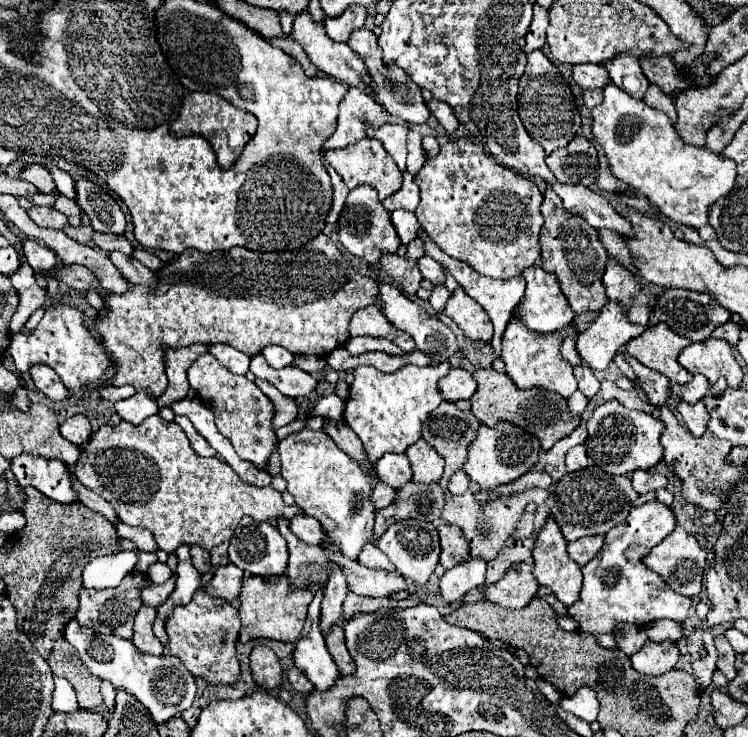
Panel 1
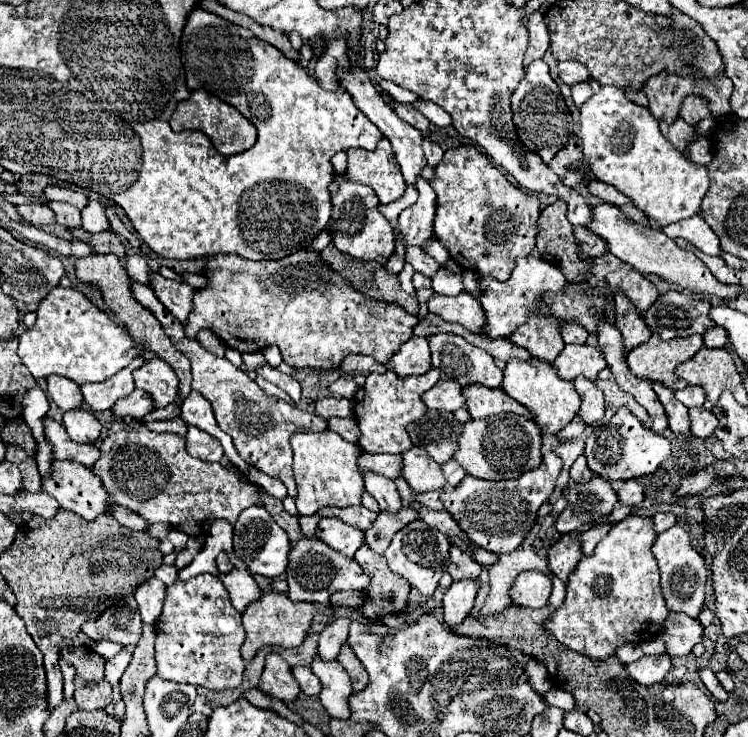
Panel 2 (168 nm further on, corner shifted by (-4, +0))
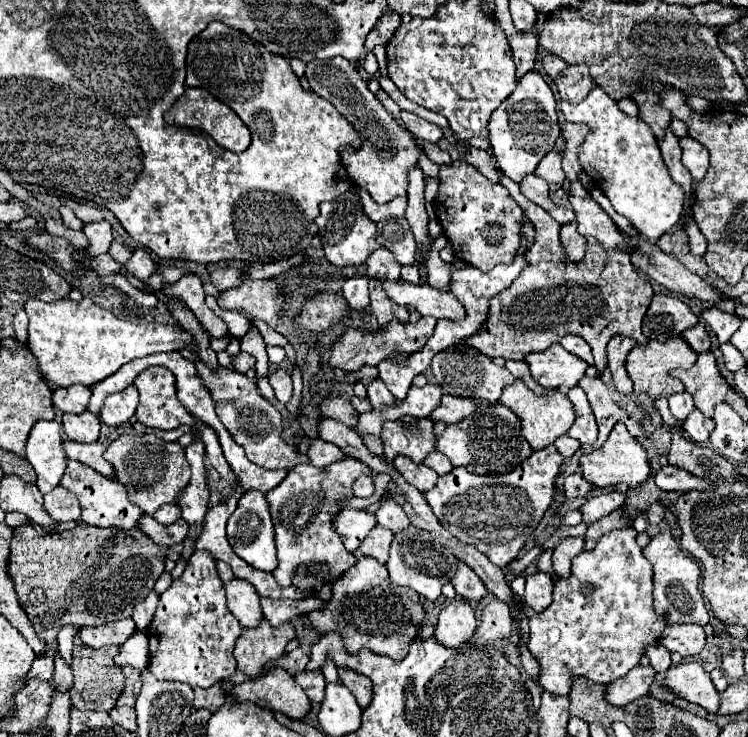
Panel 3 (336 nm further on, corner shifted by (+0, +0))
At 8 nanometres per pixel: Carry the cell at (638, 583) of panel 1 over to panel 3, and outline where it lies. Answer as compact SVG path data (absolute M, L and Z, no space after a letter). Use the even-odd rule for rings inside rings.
M620 529L604 535L594 551L584 551L572 559L572 575L558 579L554 601L542 613L530 617L530 653L540 661L540 685L554 695L568 695L576 677L586 677L598 685L608 685L636 667L648 645L658 643L666 621L652 607L652 565L642 557L636 531Z

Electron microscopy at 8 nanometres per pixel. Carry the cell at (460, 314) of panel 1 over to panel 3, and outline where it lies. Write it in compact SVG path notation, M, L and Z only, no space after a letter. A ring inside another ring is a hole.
M384 281L382 287L386 295L404 307L414 307L420 315L430 315L436 319L460 319L464 317L464 307L450 291L440 291L428 283L406 283L406 281Z

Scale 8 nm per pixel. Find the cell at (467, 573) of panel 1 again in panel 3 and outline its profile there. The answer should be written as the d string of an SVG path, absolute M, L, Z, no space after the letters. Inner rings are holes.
M454 601L440 611L434 639L444 647L460 647L470 641L476 625L472 607L466 601Z

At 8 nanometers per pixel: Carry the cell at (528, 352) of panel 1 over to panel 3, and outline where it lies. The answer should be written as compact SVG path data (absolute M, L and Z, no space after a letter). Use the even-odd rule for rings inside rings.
M516 379L512 385L508 385L508 387L502 391L500 403L506 405L508 409L512 409L512 411L520 417L522 435L524 435L524 439L530 443L530 447L532 447L534 451L552 445L554 439L566 435L568 429L570 429L572 423L574 423L574 409L572 409L572 403L568 401L568 395L566 395L566 393L552 391L550 395L534 395L534 393L524 385L522 379Z

